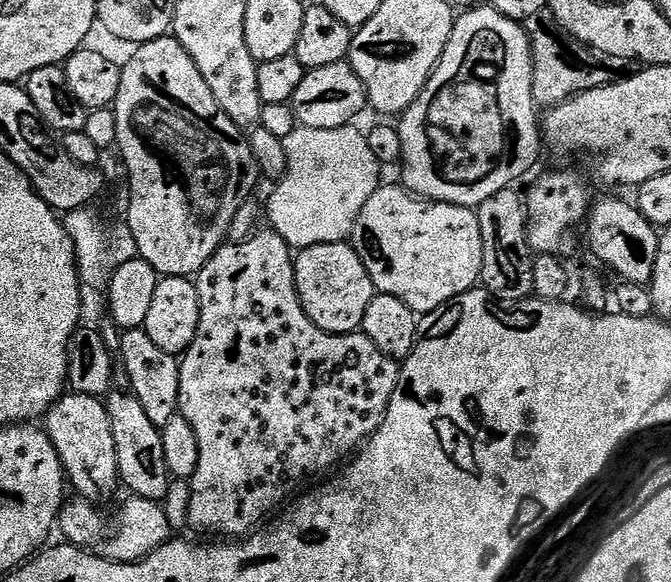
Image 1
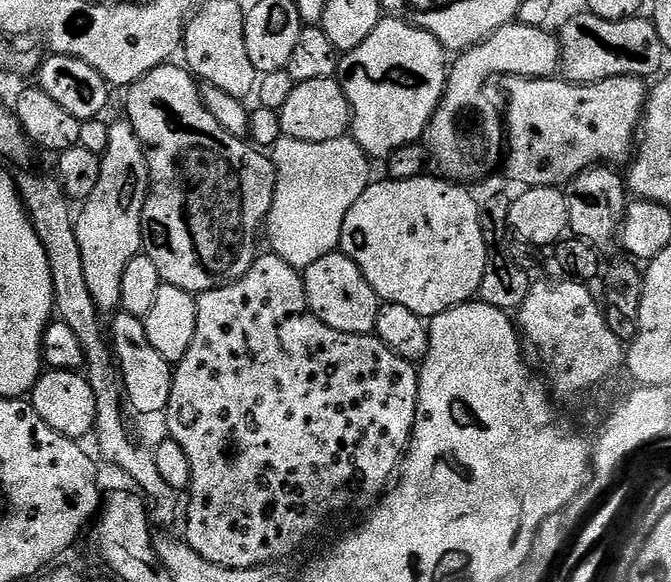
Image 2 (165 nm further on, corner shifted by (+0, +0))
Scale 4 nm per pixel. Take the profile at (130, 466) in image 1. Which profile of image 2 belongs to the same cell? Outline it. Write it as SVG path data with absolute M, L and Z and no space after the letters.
M127 118L109 123L110 142L100 157L100 177L94 194L83 201L75 217L76 237L82 250L82 267L86 274L86 286L90 286L90 298L102 314L112 314L121 307L122 274L144 246L144 207L148 201L148 159L140 144L134 126Z

